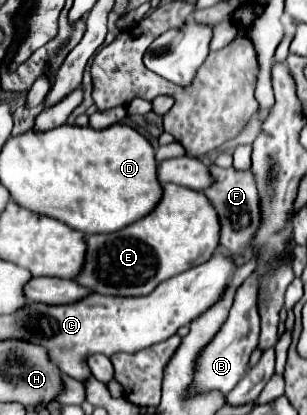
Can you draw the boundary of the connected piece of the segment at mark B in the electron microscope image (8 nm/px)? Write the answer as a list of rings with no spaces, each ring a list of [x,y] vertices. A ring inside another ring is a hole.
[[[253,271],[249,279],[243,281],[243,285],[237,289],[233,307],[229,311],[229,317],[225,325],[217,331],[217,335],[201,349],[195,369],[193,369],[193,383],[189,387],[191,393],[209,393],[209,391],[219,391],[227,395],[243,377],[247,371],[249,357],[253,349],[259,343],[259,309],[257,309],[257,299],[259,299],[259,279],[263,275]]]

